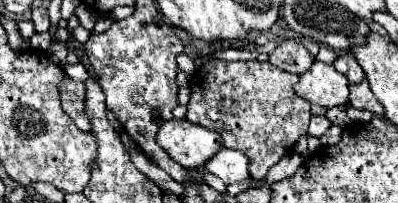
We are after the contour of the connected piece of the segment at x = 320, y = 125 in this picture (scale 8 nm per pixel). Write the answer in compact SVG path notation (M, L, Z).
M313 116L309 124L309 134L315 138L321 138L321 134L331 126L331 122L325 116Z

